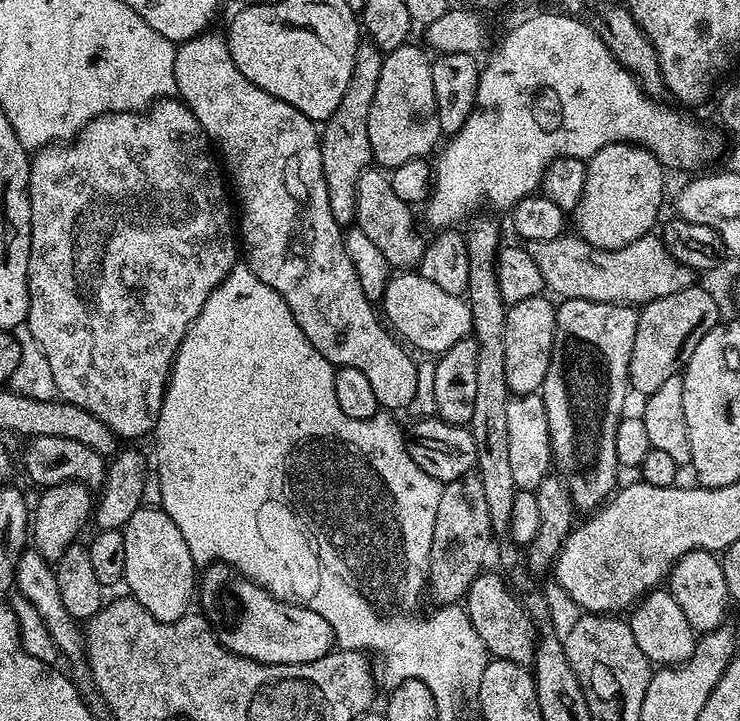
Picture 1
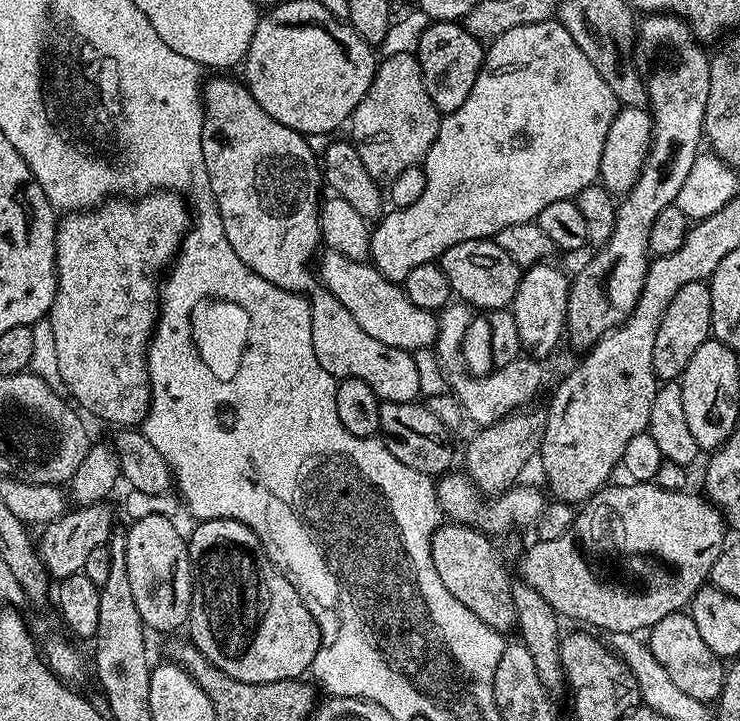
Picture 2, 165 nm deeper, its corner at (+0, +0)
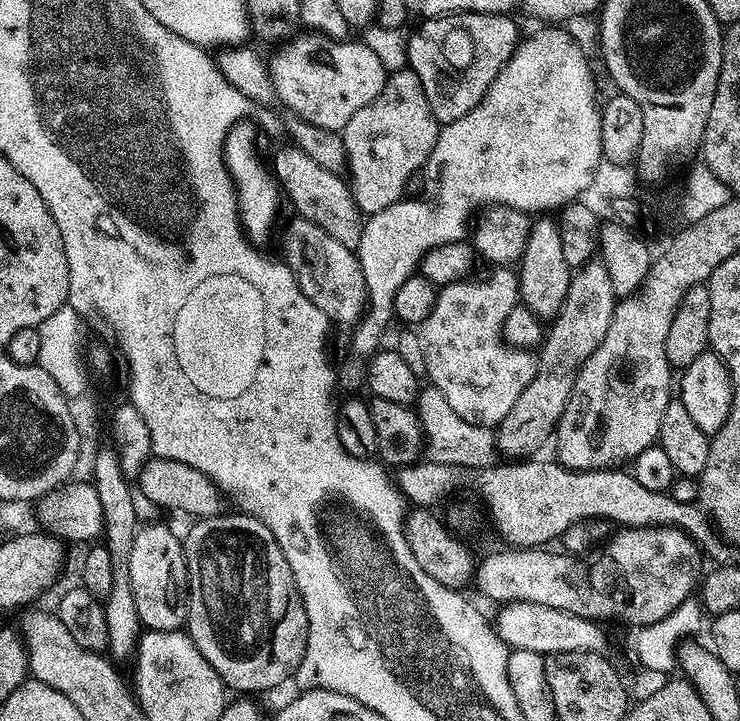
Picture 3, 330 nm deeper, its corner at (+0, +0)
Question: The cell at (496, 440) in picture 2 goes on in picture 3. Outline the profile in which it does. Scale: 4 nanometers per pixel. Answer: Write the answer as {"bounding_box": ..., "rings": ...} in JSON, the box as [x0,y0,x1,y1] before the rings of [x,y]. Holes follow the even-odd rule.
{"bounding_box":[498,258,618,454],"rings":[[[593,258],[589,264],[585,264],[573,275],[570,290],[566,290],[566,298],[562,302],[560,312],[551,321],[552,328],[550,324],[544,342],[538,349],[534,378],[530,382],[530,386],[526,386],[526,390],[522,390],[522,398],[518,398],[518,402],[514,402],[514,410],[510,410],[510,414],[506,414],[506,418],[498,425],[498,444],[503,451],[505,448],[508,452],[534,454],[537,453],[534,451],[547,440],[549,443],[550,437],[555,433],[556,423],[559,422],[566,410],[570,390],[574,390],[574,378],[578,378],[578,370],[582,370],[586,358],[590,358],[590,354],[594,354],[594,350],[598,350],[602,338],[606,338],[606,330],[610,330],[610,322],[617,303],[618,297],[610,280],[610,274],[599,259]]]}

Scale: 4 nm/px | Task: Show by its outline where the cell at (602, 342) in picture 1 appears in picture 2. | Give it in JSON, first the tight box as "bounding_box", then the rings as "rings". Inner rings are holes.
{"bounding_box":[566,14,710,350],"rings":[[[648,14],[639,21],[636,30],[636,43],[634,45],[636,68],[639,70],[641,77],[646,78],[646,84],[649,89],[661,88],[660,96],[653,95],[650,100],[650,111],[652,113],[652,144],[648,148],[646,162],[642,166],[639,178],[637,178],[632,189],[630,189],[623,199],[619,201],[616,210],[614,230],[610,234],[608,243],[603,245],[603,247],[597,251],[600,253],[598,253],[597,256],[594,257],[593,260],[577,274],[576,277],[574,275],[571,277],[570,287],[568,290],[568,309],[566,310],[566,318],[568,319],[568,323],[566,325],[566,340],[569,340],[574,347],[580,348],[579,350],[593,348],[595,344],[607,334],[607,332],[620,327],[620,325],[626,322],[626,318],[630,318],[630,314],[634,310],[634,306],[642,294],[642,286],[644,285],[644,279],[648,273],[648,266],[650,263],[648,235],[650,234],[650,226],[654,226],[654,218],[658,218],[658,214],[661,210],[675,205],[678,194],[681,193],[682,186],[685,185],[685,179],[689,177],[690,166],[694,164],[697,153],[701,151],[702,146],[700,146],[700,140],[702,144],[702,137],[704,136],[704,111],[706,110],[706,98],[710,98],[710,56],[709,53],[706,54],[702,49],[700,49],[700,44],[701,41],[694,33],[692,33],[691,26],[688,25],[686,20],[680,19],[679,16],[673,16],[671,14]]]}

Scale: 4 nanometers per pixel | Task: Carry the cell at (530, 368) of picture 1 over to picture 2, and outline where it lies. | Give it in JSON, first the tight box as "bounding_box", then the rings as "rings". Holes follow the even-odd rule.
{"bounding_box":[510,262,569,358],"rings":[[[541,262],[532,268],[523,269],[516,297],[512,300],[510,311],[514,322],[518,322],[518,338],[521,349],[529,357],[541,358],[548,356],[556,348],[556,343],[562,340],[566,332],[568,319],[569,277],[564,277],[560,268],[555,268],[552,262]]]}

